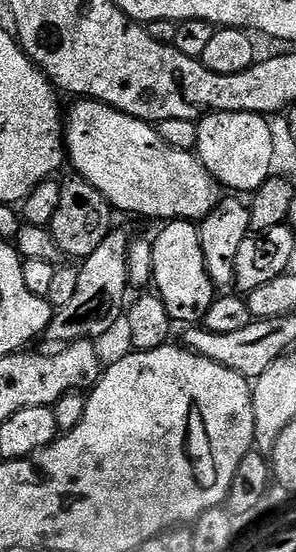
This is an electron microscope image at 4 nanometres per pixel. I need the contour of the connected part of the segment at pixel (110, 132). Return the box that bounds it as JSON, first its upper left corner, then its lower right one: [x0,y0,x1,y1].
[64,99,220,223]

